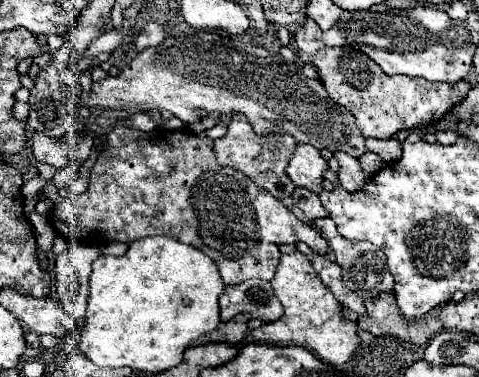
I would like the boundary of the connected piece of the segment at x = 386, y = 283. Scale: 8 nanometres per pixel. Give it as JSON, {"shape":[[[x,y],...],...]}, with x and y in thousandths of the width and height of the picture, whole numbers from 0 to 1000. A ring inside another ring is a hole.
{"shape":[[[668,578],[668,584],[656,584],[656,599],[685,637],[685,653],[693,658],[697,690],[714,711],[718,753],[731,769],[739,769],[743,780],[752,780],[756,796],[772,796],[777,785],[789,785],[793,775],[814,775],[823,764],[823,732],[818,732],[818,721],[810,721],[806,679],[802,679],[802,668],[793,668],[793,658],[781,658],[781,647],[768,647],[768,642],[731,642],[731,637],[718,637],[701,615],[701,599],[693,594],[693,584]]]}

